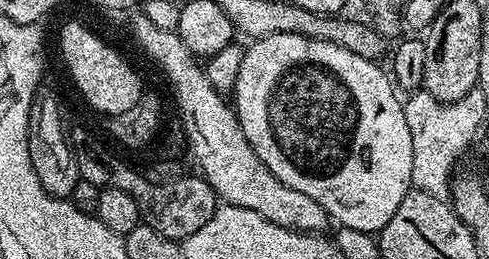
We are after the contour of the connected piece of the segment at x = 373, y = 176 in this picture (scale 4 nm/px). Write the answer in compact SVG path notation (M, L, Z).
M278 32L265 38L255 39L251 45L252 47L244 50L242 64L238 68L238 80L234 87L234 95L236 94L234 109L236 119L240 122L240 130L246 136L250 148L254 148L258 160L262 160L262 164L266 164L266 168L270 168L270 172L274 172L274 176L282 180L282 184L290 184L290 188L310 196L310 200L318 200L318 204L322 204L322 208L333 223L346 228L358 228L358 232L366 232L370 235L375 235L382 228L386 228L386 224L390 224L390 216L398 212L398 204L402 204L402 200L408 195L412 186L414 140L410 140L410 124L406 124L404 102L399 98L401 95L393 79L386 73L385 67L383 70L376 62L366 60L362 56L354 56L354 52L346 52L346 48L338 44L330 44L326 40L314 40L310 36L290 32Z

